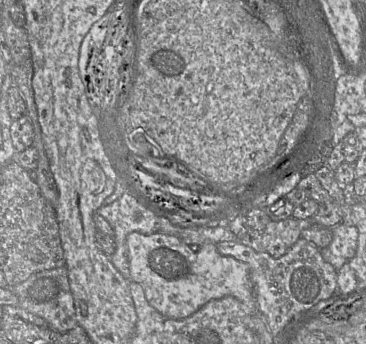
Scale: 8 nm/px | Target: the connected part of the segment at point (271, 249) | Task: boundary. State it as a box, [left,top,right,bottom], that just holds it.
[262,217,304,258]

